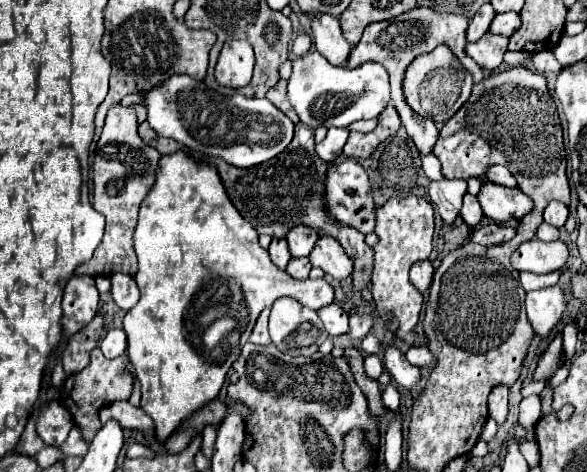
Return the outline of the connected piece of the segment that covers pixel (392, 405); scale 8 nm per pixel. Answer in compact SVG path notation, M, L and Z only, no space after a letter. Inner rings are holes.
M386 385L384 391L382 391L382 401L384 401L384 405L388 409L398 411L400 409L400 393L398 393L398 389L392 387L392 385Z

